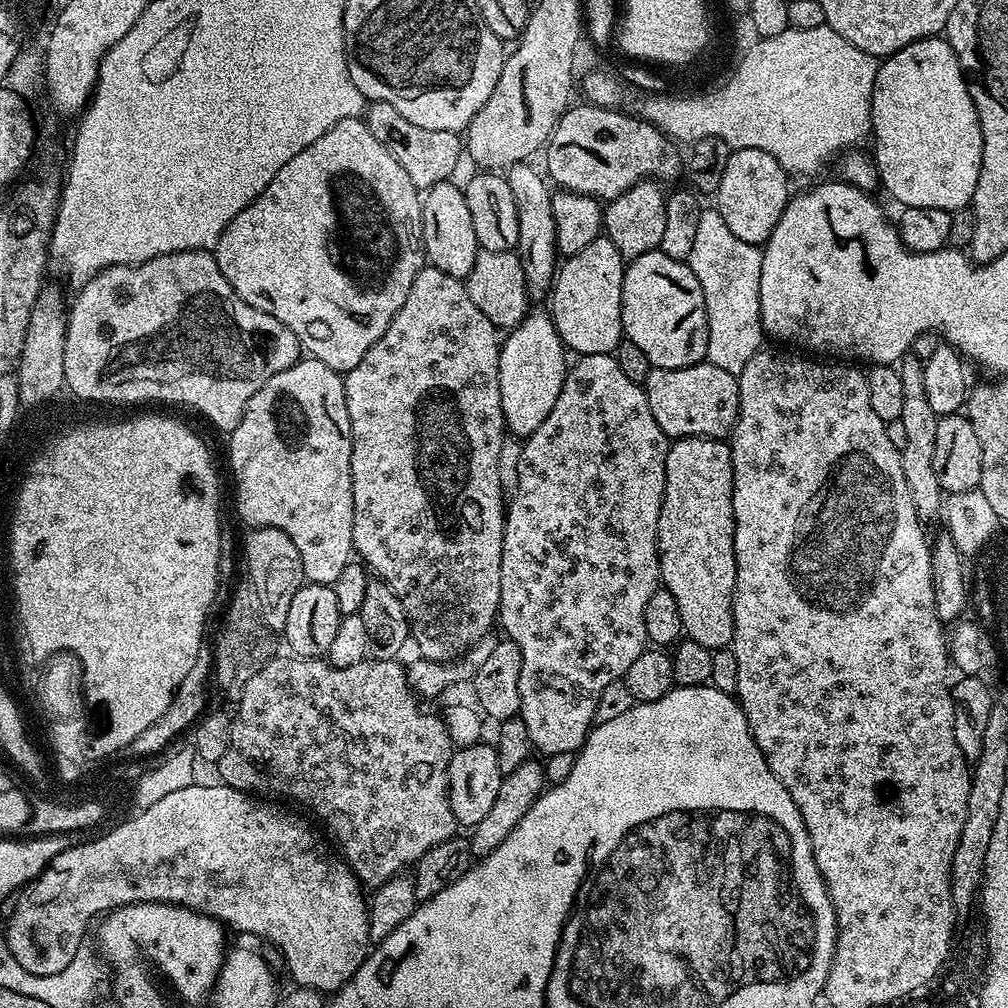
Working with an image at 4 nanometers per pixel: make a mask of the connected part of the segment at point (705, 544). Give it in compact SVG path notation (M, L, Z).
M681 436L673 439L668 445L666 454L666 486L664 501L658 518L656 531L656 549L660 555L660 578L663 587L674 594L674 602L678 602L678 615L682 617L683 635L687 639L698 642L698 646L706 646L713 650L727 649L732 643L734 634L734 590L736 589L736 559L734 558L734 506L732 505L732 449L723 439L709 440L707 436Z

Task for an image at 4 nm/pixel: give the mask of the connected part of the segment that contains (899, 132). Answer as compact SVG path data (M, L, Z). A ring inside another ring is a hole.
M943 35L927 36L918 42L912 42L910 46L902 46L902 50L898 50L892 56L885 56L879 61L874 90L872 91L870 136L873 141L876 139L874 163L880 175L880 184L900 203L900 206L904 208L941 208L953 213L958 208L966 208L971 205L972 195L978 186L978 174L980 173L980 163L982 162L982 142L984 139L980 129L980 119L968 89L967 79L960 68L960 63L954 54L954 50L948 45L947 39Z

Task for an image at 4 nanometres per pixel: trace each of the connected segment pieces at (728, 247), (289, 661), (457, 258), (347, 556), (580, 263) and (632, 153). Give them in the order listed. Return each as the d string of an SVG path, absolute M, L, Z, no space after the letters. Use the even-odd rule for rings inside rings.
M708 206L698 218L698 235L694 250L686 263L694 270L694 278L702 286L708 315L707 363L734 374L737 378L746 370L746 362L765 347L766 333L760 317L760 283L762 282L763 251L750 242L742 242L726 226L722 214Z
M280 654L268 660L243 690L240 700L235 705L236 712L234 711L232 716L232 733L228 749L226 754L222 754L218 765L219 779L230 785L231 788L238 789L239 792L252 794L269 792L272 796L281 792L282 795L297 800L302 807L309 808L332 831L332 836L336 839L337 844L335 847L344 863L348 865L348 869L359 878L361 885L375 890L386 883L391 876L401 875L407 869L404 868L407 864L408 867L415 865L416 861L422 858L422 854L426 854L426 850L451 840L453 836L457 835L458 825L454 818L454 810L448 801L448 767L454 751L452 735L448 733L447 724L437 713L435 716L432 712L423 712L416 705L417 697L408 682L405 665L400 665L399 659L373 660L366 658L354 666L333 668L324 658L287 655L281 656Z
M452 180L427 189L420 202L422 214L422 238L424 255L431 267L450 274L455 280L463 281L470 274L476 261L478 245L474 234L474 222L470 218L470 206L466 206L464 189Z
M301 358L291 368L274 374L254 394L254 398L248 400L244 411L244 417L238 422L238 426L227 437L228 440L228 464L232 467L232 480L236 483L236 512L248 523L249 529L253 528L277 528L298 546L298 554L302 558L302 570L305 581L313 584L326 584L331 586L342 574L342 569L353 559L352 527L354 526L354 490L352 489L352 471L350 470L350 458L352 457L352 431L350 430L350 410L346 410L346 390L344 389L344 377L335 372L330 366L326 366L320 360Z
M601 234L586 250L578 250L578 254L567 257L559 265L550 288L552 308L550 315L553 326L565 349L576 351L580 356L593 356L594 354L612 354L624 336L622 326L622 290L624 289L624 270L626 257L620 253L618 246L610 242L607 236Z
M580 102L577 108L576 105L569 107L546 145L547 175L553 185L607 202L630 190L639 180L651 178L665 182L679 172L681 175L682 160L680 164L677 145L655 124L649 124L639 115L627 116L620 111L587 102Z

